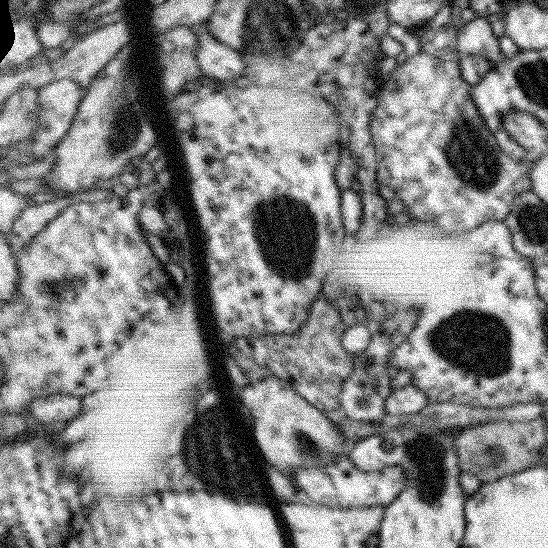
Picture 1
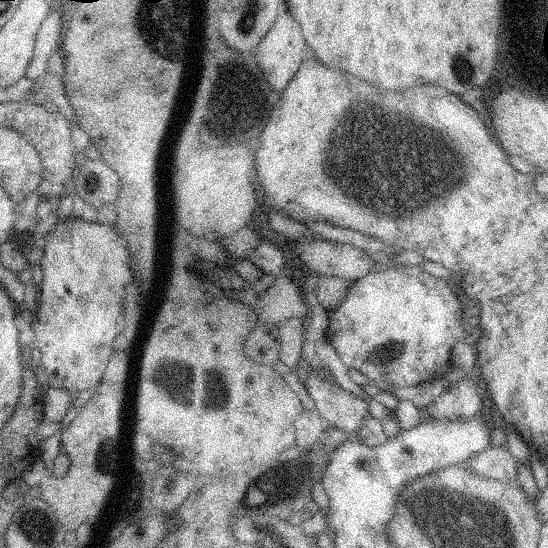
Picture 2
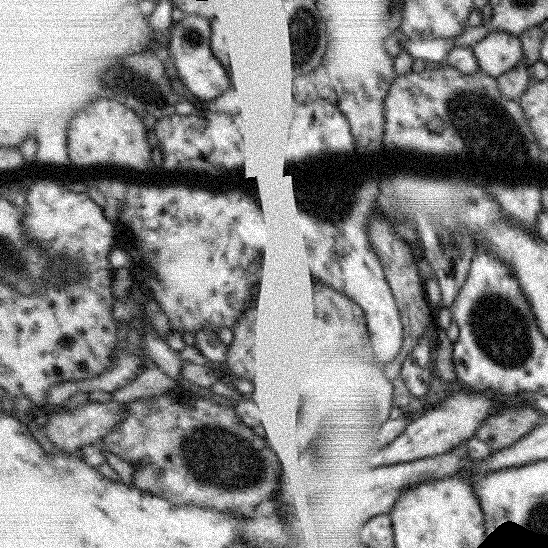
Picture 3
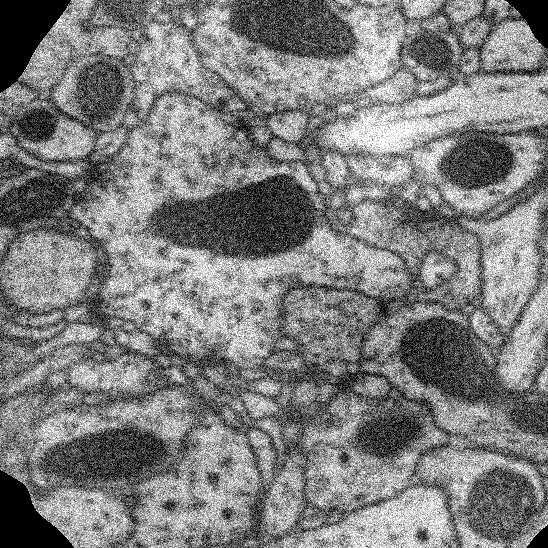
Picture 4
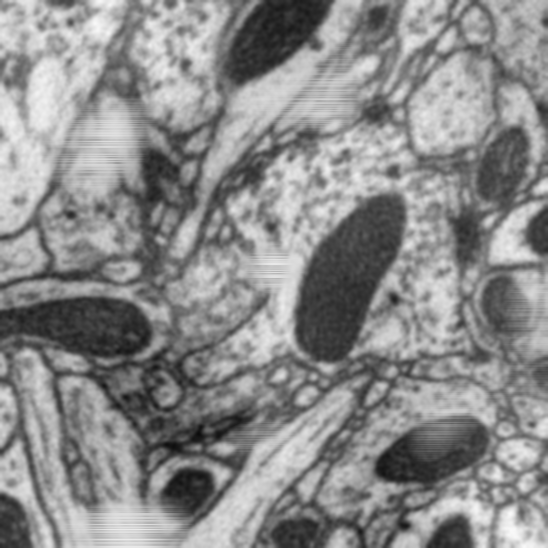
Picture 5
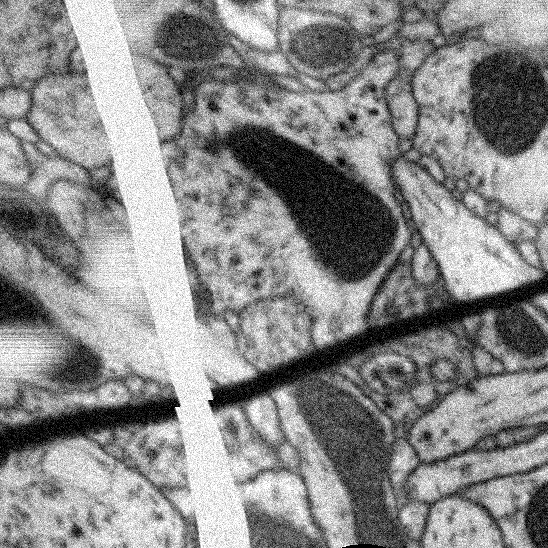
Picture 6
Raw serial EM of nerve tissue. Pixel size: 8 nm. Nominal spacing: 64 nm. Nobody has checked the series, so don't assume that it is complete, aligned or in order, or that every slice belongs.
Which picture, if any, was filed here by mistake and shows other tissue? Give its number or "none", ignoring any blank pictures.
2

